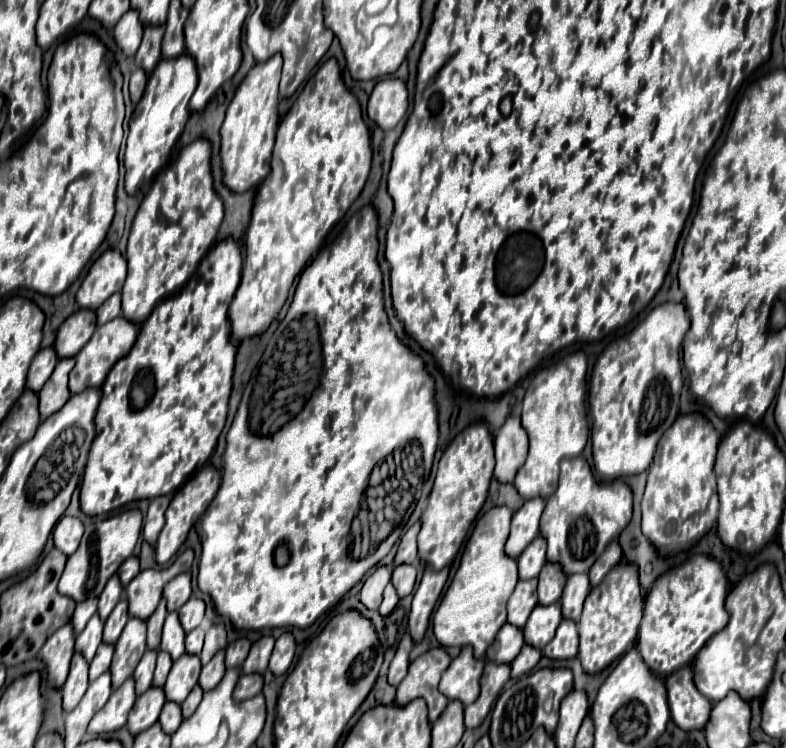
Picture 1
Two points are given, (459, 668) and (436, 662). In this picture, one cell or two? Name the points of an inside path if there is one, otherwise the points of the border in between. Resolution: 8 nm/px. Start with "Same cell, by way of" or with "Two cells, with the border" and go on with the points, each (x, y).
Two cells, with the border (449, 701), (449, 699), (443, 693), (440, 693), (439, 684), (441, 681), (442, 673), (446, 669), (448, 669), (450, 663), (452, 662), (452, 659)

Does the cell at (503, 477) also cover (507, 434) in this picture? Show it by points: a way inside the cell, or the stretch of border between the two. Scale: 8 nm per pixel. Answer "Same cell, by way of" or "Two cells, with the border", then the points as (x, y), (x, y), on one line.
Same cell, by way of (505, 474)

